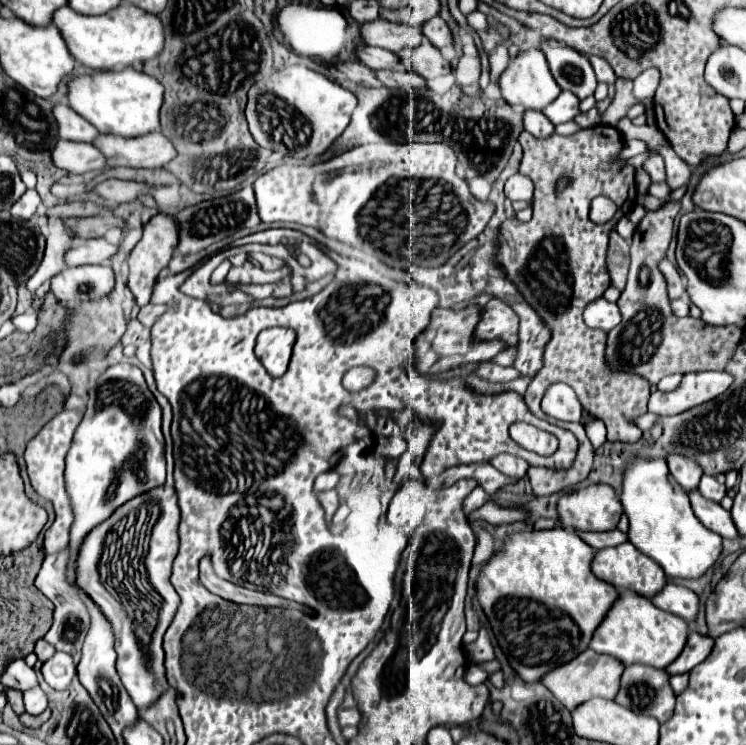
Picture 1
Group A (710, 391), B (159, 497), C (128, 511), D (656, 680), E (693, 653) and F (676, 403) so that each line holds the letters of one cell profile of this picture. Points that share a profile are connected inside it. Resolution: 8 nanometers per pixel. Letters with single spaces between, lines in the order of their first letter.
A F
B C
D
E

